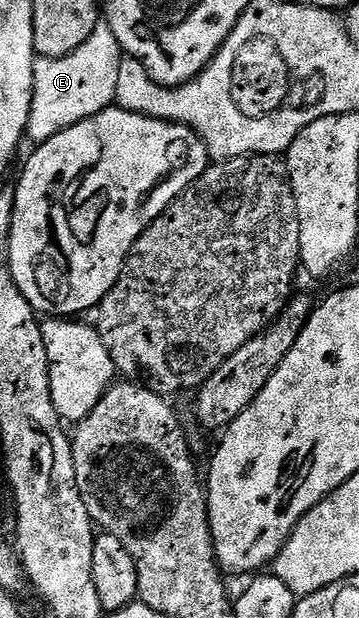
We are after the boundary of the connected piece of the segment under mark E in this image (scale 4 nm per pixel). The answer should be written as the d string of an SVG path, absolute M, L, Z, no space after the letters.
M99 24L92 36L68 56L35 57L34 95L26 125L29 141L34 144L47 142L52 136L64 132L64 128L72 128L72 124L80 124L80 120L88 120L101 110L111 109L116 96L116 75L120 73L123 57L122 45L116 40L112 28L105 24Z

